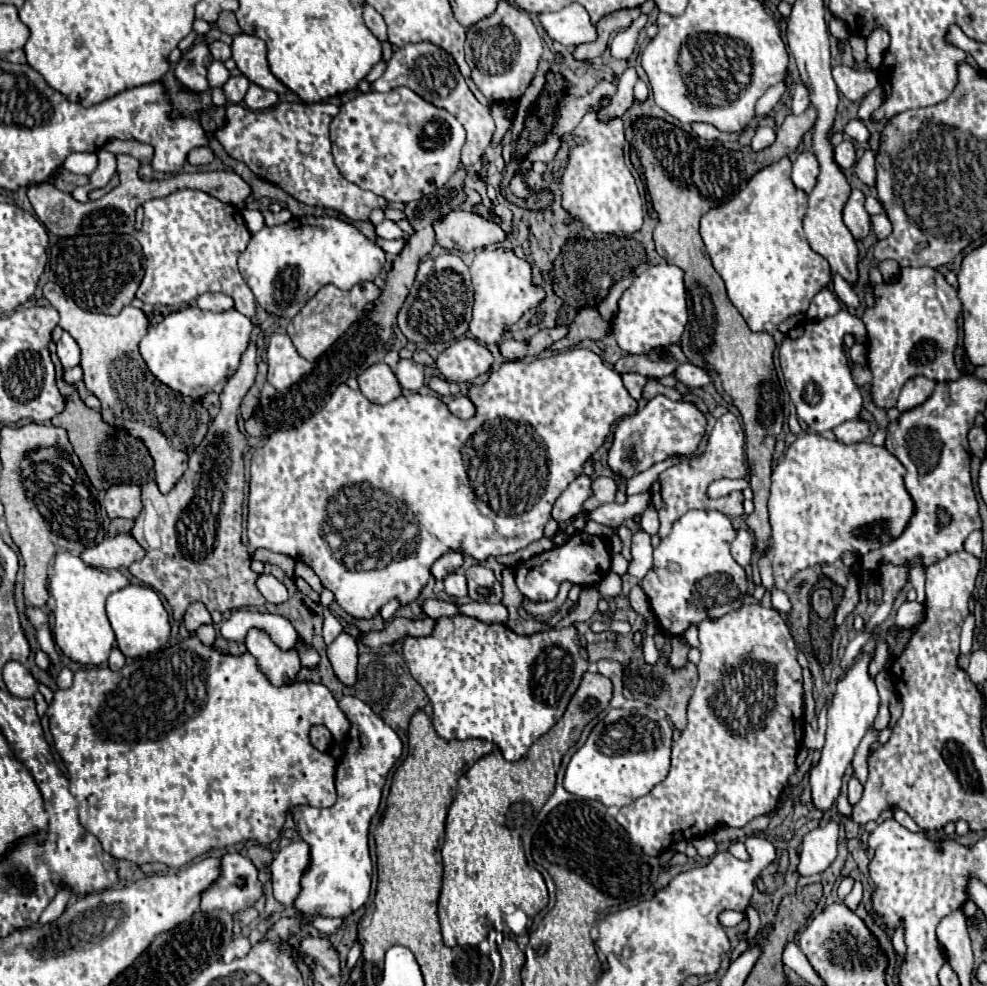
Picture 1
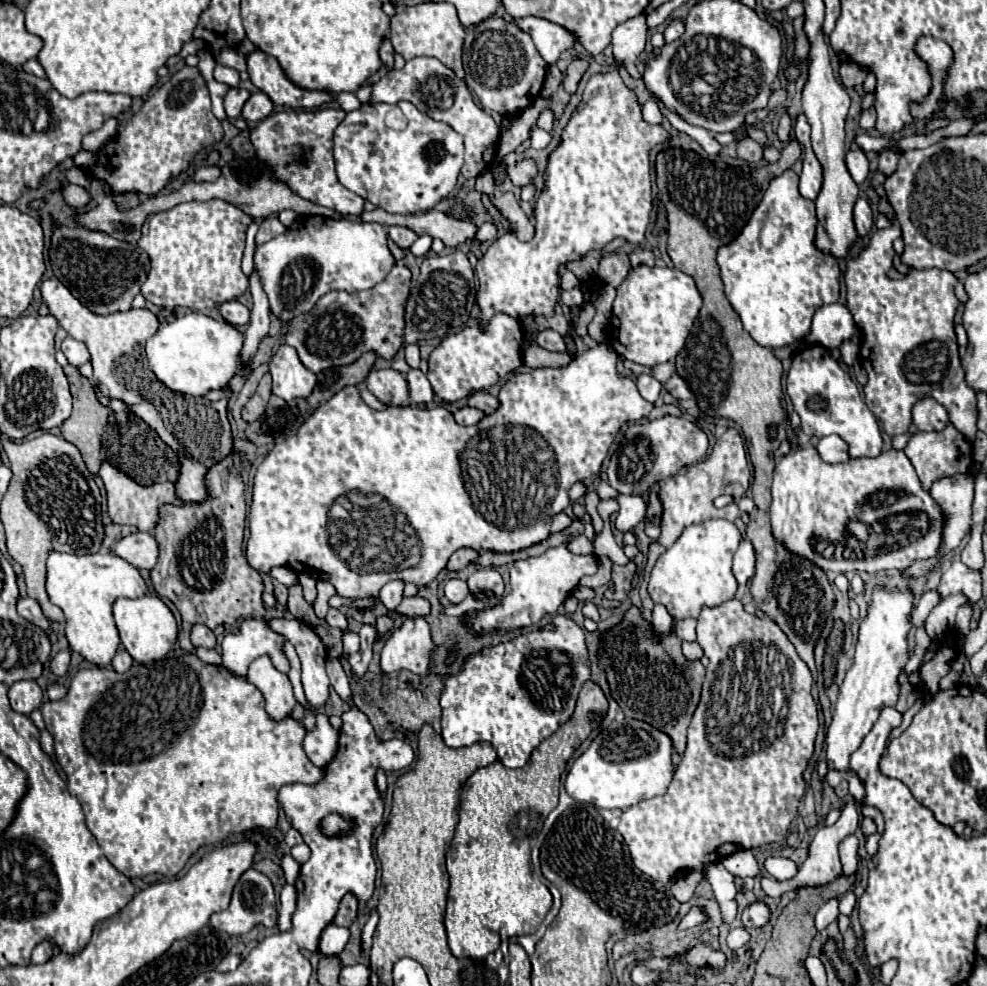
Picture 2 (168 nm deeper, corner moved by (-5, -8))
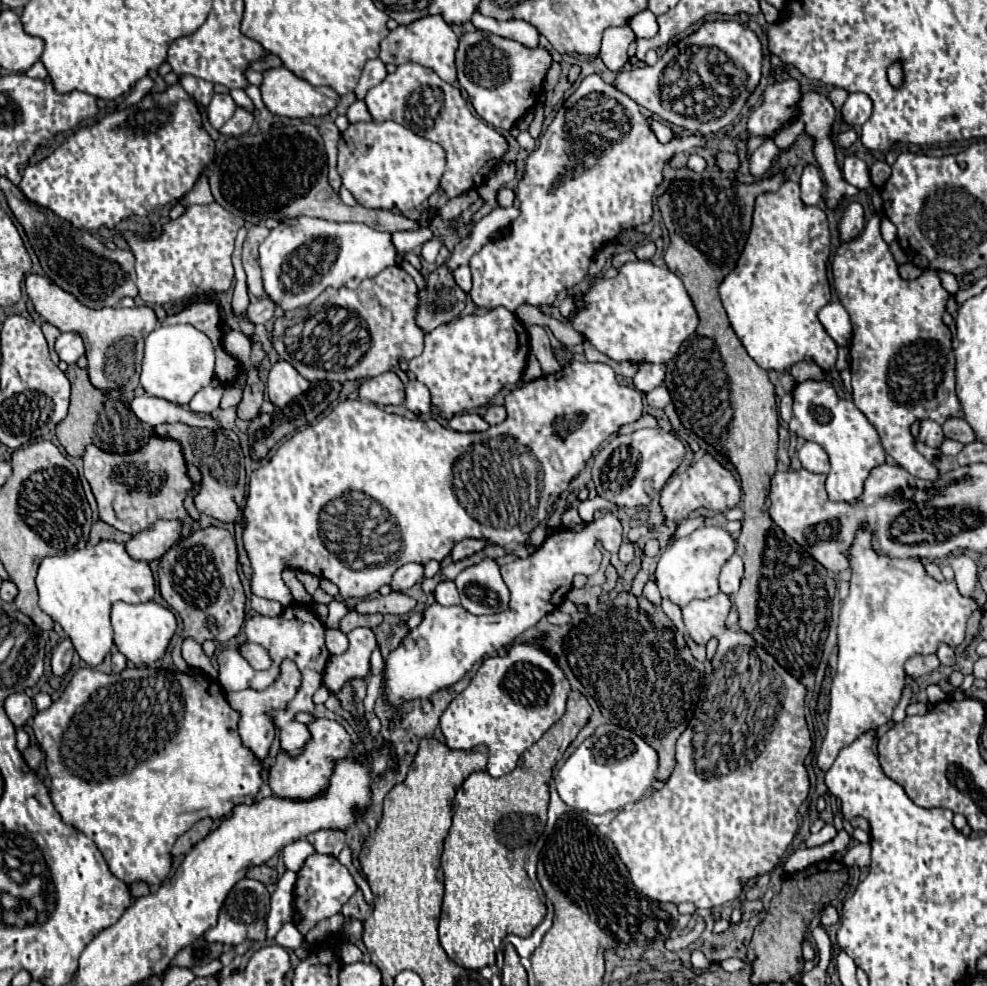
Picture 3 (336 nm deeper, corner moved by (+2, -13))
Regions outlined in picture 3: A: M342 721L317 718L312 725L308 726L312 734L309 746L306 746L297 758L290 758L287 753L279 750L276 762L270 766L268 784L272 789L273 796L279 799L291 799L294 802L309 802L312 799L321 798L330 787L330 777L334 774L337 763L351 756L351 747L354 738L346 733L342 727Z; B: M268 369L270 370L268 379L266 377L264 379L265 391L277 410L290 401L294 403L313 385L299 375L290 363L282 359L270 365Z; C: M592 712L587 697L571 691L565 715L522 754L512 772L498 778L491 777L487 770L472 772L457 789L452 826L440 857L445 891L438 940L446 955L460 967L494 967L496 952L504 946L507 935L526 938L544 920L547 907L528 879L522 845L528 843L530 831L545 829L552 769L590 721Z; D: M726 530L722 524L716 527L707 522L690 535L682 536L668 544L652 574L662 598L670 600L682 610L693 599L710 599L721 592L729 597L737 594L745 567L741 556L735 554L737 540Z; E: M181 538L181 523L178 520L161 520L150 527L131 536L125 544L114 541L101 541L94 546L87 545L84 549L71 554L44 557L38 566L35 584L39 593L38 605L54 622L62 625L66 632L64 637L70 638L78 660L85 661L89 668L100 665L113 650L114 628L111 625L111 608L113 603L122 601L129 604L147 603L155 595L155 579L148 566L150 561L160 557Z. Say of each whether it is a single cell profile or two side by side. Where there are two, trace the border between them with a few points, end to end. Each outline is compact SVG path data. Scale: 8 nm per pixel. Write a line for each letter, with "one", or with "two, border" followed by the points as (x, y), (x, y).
A: one
B: one
C: one
D: two, border (734, 553), (722, 565), (719, 572), (718, 588), (720, 592)
E: two, border (125, 544), (125, 550), (132, 557), (148, 563)

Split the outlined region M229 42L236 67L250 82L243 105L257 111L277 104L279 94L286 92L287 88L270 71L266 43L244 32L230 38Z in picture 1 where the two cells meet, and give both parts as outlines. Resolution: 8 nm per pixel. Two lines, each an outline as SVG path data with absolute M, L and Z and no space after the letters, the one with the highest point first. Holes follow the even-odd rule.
M241 32L229 40L231 57L241 75L250 83L266 90L273 90L278 95L287 91L282 82L272 74L267 60L267 46L260 38Z
M250 83L244 95L243 105L252 111L268 109L278 103L278 96L273 90L266 90L257 84Z

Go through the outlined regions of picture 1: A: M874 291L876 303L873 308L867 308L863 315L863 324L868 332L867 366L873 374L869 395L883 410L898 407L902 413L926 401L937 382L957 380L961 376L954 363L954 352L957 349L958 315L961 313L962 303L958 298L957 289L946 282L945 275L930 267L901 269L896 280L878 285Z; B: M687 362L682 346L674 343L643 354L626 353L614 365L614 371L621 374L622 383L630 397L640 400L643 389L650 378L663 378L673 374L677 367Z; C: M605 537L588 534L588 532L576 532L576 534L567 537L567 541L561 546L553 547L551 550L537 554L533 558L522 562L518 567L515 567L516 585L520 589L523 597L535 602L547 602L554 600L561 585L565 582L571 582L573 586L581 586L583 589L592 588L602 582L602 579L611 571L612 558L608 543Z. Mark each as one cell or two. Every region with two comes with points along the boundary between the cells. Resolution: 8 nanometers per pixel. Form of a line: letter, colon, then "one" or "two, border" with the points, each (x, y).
A: two, border (936, 382), (922, 374), (912, 375), (901, 386), (896, 406)
B: two, border (621, 374), (635, 372), (648, 378)
C: one

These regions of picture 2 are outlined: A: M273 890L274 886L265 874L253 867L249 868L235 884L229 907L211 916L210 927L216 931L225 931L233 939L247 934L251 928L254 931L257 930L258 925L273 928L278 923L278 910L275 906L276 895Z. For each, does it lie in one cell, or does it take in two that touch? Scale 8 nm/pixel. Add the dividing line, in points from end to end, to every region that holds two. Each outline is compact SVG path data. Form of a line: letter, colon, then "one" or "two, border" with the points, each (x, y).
A: one

